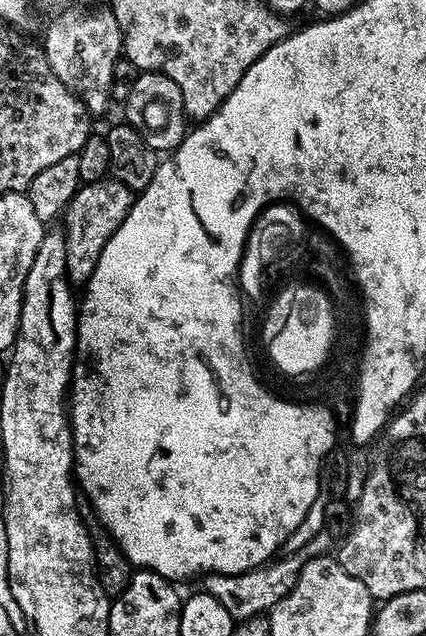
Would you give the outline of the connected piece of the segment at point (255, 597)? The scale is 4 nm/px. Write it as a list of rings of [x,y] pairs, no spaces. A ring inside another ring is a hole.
[[[327,533],[314,536],[314,540],[310,540],[310,544],[306,544],[295,554],[284,554],[265,565],[248,570],[244,574],[209,574],[203,579],[203,593],[214,596],[214,600],[218,600],[218,604],[222,604],[222,608],[226,608],[226,612],[230,612],[230,616],[234,620],[267,615],[294,589],[296,581],[300,579],[302,568],[308,563],[308,560],[327,555],[331,551],[328,549],[331,548],[332,542],[328,537]]]

